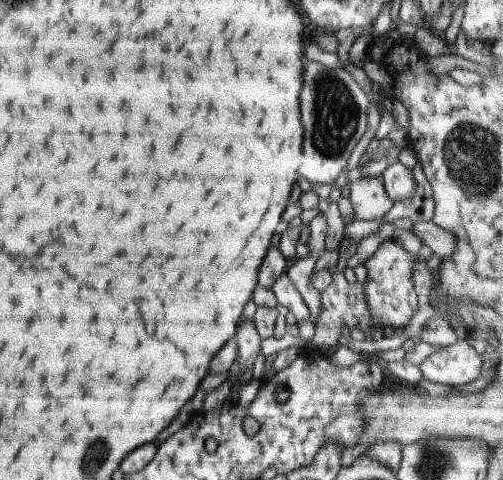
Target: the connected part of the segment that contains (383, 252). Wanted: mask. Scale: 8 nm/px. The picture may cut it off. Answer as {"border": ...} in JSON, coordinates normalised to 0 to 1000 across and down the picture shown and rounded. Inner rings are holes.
{"border":[[[769,496],[722,550],[730,558],[726,592],[728,629],[742,665],[775,679],[781,688],[799,688],[831,646],[831,610],[821,585],[825,533],[813,527],[791,500]]]}

